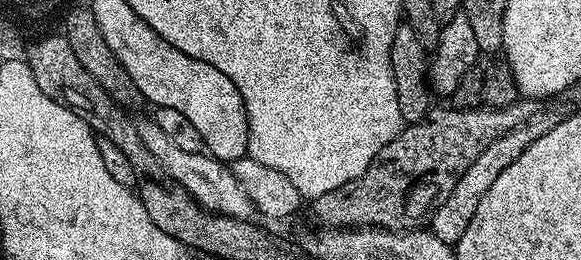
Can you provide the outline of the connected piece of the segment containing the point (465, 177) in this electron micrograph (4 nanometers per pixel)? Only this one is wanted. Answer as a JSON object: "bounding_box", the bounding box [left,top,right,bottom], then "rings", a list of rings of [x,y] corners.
{"bounding_box":[429,109,561,244],"rings":[[[540,109],[521,126],[493,140],[493,144],[489,144],[489,148],[485,148],[485,152],[481,152],[481,156],[477,156],[477,160],[473,160],[473,164],[469,164],[467,171],[460,176],[459,183],[453,188],[449,200],[445,200],[445,204],[438,206],[431,215],[429,219],[431,233],[443,242],[452,244],[459,242],[465,228],[469,228],[469,220],[473,220],[473,212],[477,212],[477,204],[481,204],[481,196],[489,192],[489,184],[493,184],[493,180],[497,180],[497,176],[501,176],[501,172],[505,172],[505,168],[509,168],[509,164],[513,164],[513,160],[517,160],[517,156],[521,156],[521,152],[525,152],[529,144],[533,144],[533,140],[545,136],[545,132],[553,129],[559,121],[561,121],[561,114],[557,111]]]}

